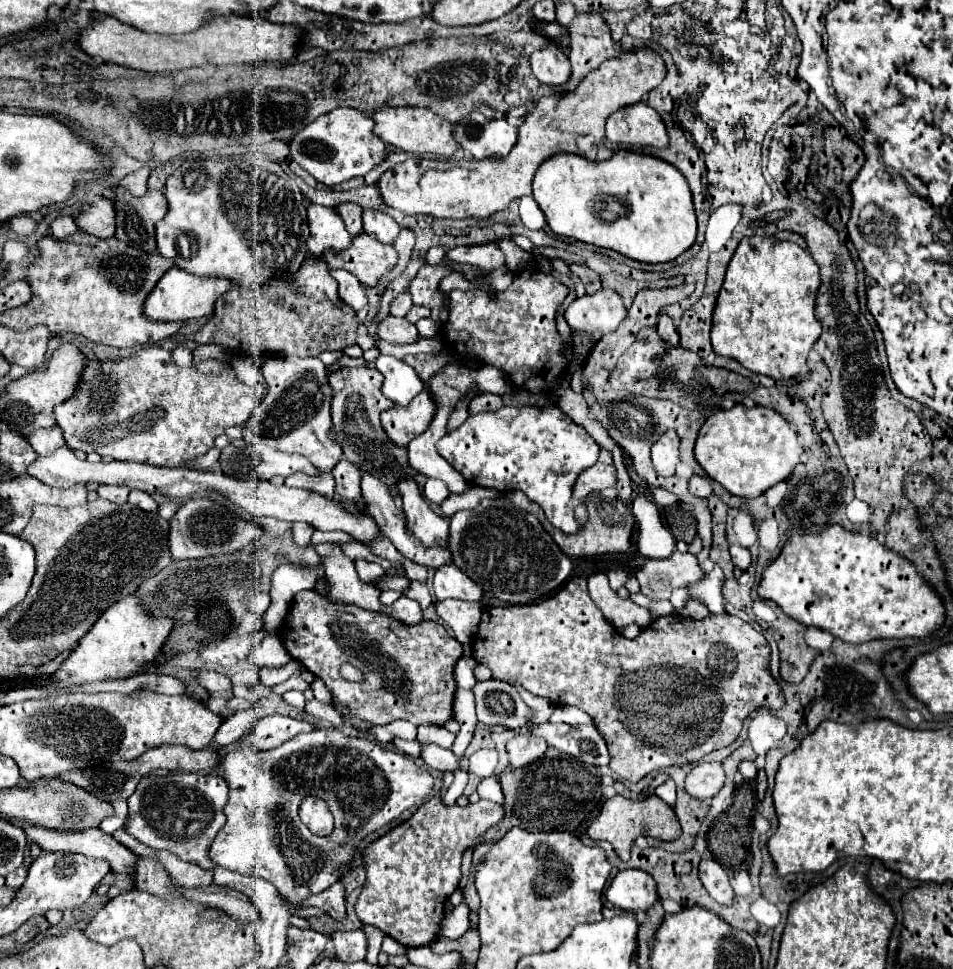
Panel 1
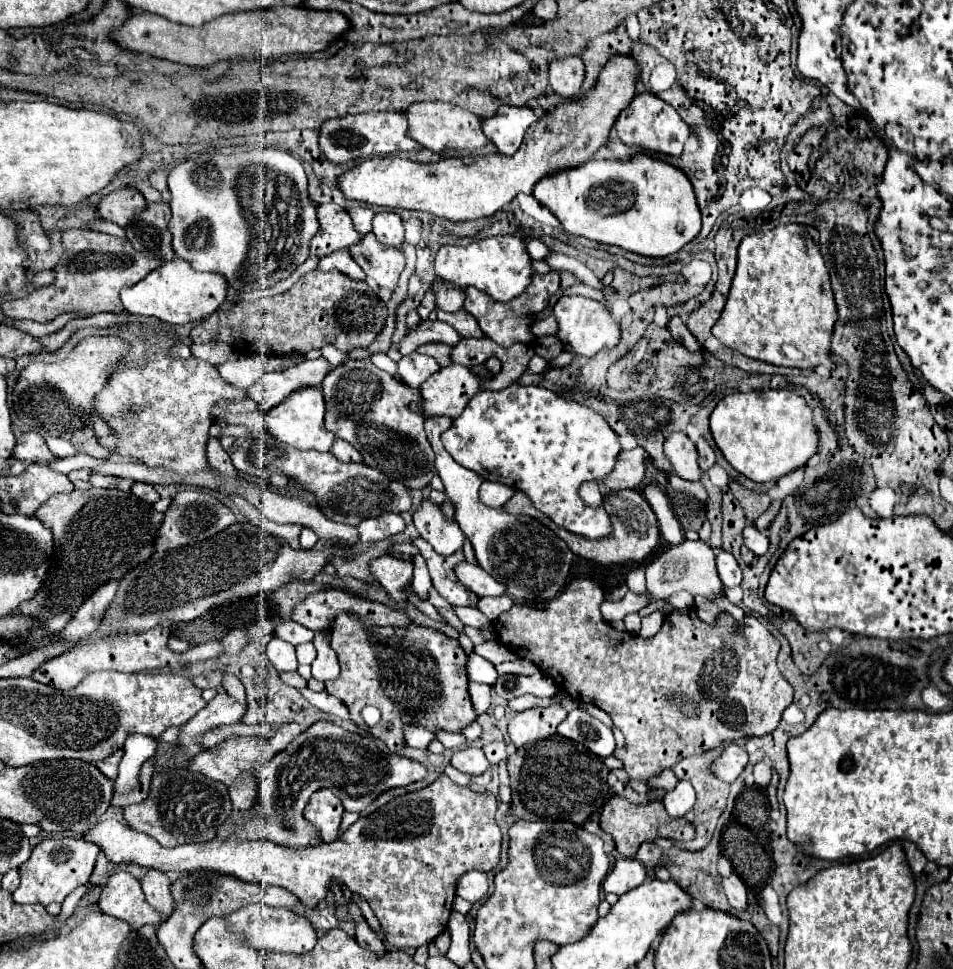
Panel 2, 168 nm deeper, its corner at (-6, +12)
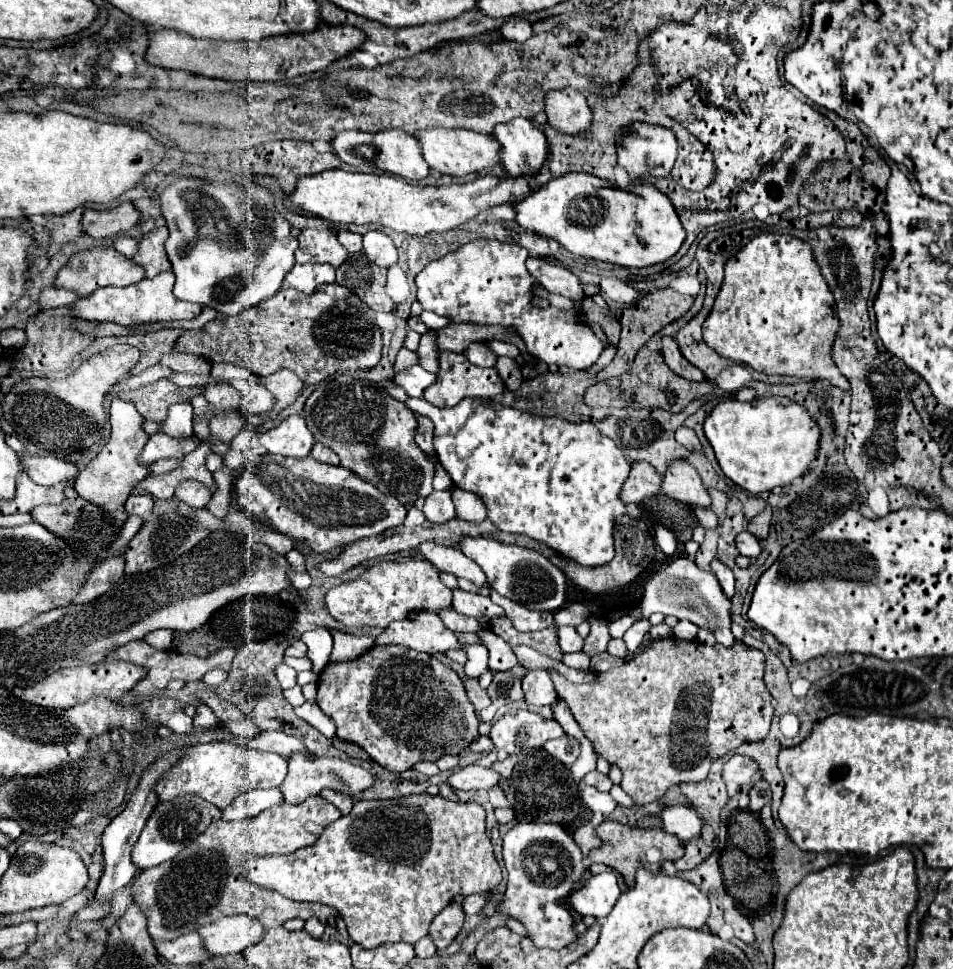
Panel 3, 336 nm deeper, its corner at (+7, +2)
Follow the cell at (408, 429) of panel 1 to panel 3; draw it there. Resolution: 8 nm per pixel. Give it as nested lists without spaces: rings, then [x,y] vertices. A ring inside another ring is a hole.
[[[442,352],[440,354],[440,370],[438,370],[438,380],[424,392],[424,398],[438,406],[438,408],[450,408],[454,404],[458,404],[464,398],[470,396],[478,396],[478,398],[486,398],[486,400],[494,400],[498,396],[502,396],[506,392],[504,382],[500,380],[496,368],[480,368],[474,366],[466,360],[464,354],[454,354],[454,352]]]

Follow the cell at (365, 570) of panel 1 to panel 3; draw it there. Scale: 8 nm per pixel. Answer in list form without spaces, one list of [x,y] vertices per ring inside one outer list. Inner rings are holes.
[[[382,560],[364,570],[358,578],[334,586],[326,592],[326,608],[344,626],[386,628],[394,620],[404,620],[410,612],[440,612],[452,606],[452,590],[442,584],[438,568],[428,560],[392,562]]]

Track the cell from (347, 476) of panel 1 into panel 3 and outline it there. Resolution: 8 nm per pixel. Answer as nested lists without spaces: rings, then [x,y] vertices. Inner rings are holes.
[[[316,442],[316,444],[312,446],[310,456],[314,456],[316,460],[320,460],[320,462],[324,462],[324,464],[334,464],[334,466],[338,466],[338,464],[340,464],[340,460],[338,460],[336,452],[334,452],[332,448],[328,448],[328,446],[324,446],[324,444],[320,444],[320,442]]]

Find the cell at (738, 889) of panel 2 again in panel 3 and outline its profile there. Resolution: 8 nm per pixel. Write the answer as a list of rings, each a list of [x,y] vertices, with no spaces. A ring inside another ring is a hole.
[[[732,908],[732,910],[726,910],[726,914],[724,914],[724,918],[726,918],[726,922],[732,926],[732,930],[734,930],[734,936],[736,938],[740,938],[742,942],[746,942],[746,944],[754,944],[754,930],[752,930],[752,924],[750,924],[750,920],[740,912],[740,910],[736,910],[736,908]]]

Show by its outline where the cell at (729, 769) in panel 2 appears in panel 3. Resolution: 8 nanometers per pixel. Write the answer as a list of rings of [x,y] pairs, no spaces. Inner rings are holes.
[[[734,754],[722,772],[722,778],[726,784],[752,784],[762,778],[762,770],[756,760],[744,756],[744,754]]]

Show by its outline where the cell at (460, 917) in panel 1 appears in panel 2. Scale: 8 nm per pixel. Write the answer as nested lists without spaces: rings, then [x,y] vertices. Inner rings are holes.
[[[471,870],[471,872],[467,872],[467,874],[463,874],[459,878],[459,882],[457,882],[457,896],[461,896],[463,900],[475,904],[475,902],[479,902],[481,898],[487,896],[487,888],[489,888],[487,876],[483,872]]]

